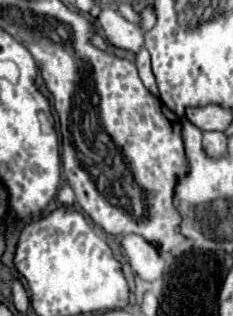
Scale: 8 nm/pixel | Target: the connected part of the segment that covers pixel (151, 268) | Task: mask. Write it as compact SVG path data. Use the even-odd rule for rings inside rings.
M128 234L122 240L122 248L128 254L132 270L142 278L142 280L158 280L164 274L164 260L158 254L158 250L146 242L138 234Z

